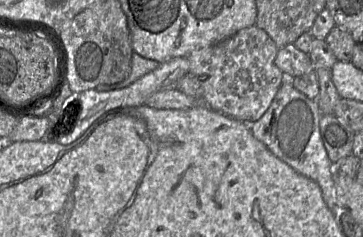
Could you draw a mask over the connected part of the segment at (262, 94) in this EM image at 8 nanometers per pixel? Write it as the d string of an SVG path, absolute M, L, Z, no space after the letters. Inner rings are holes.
M255 24L214 45L198 48L185 58L189 72L200 81L200 104L244 123L259 120L270 107L285 74L275 64L278 47Z

